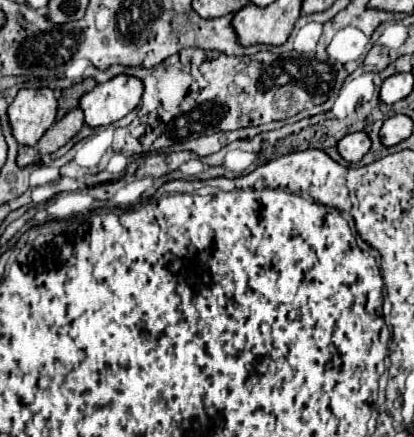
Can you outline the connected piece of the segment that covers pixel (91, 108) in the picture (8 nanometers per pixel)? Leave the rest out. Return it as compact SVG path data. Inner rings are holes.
M115 76L105 84L97 84L91 92L81 96L79 108L85 114L85 124L91 128L107 126L133 108L139 106L143 94L143 82L135 76Z

